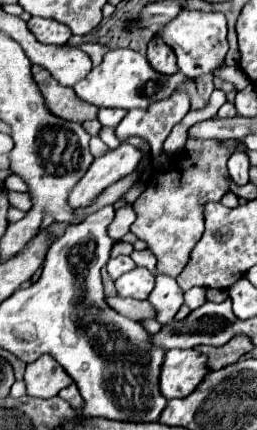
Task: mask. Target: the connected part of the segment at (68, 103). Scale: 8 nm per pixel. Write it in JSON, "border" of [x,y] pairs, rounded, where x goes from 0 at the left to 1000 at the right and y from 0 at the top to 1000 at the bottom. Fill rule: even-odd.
{"border":[[[128,151],[128,188],[144,193],[175,249],[253,277],[253,281],[292,281],[292,286],[331,286],[354,277],[377,277],[377,249],[346,244],[346,240],[300,240],[300,230],[284,230],[284,212],[245,202],[237,193],[222,193],[191,165],[175,165],[167,156]]]}

